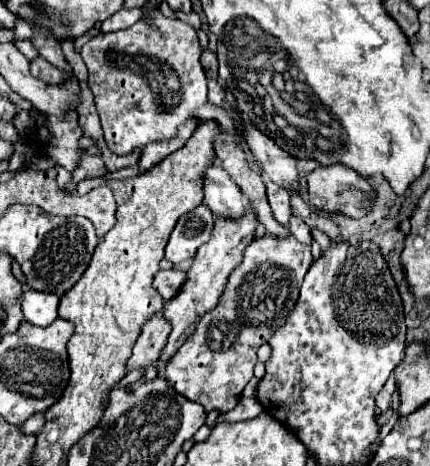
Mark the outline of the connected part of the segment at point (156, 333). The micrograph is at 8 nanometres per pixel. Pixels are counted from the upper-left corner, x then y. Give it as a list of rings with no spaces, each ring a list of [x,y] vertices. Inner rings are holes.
[[[156,313],[150,321],[146,321],[146,325],[142,327],[142,333],[134,345],[132,357],[128,361],[128,371],[134,369],[146,369],[146,365],[150,365],[152,361],[158,359],[160,351],[164,349],[166,341],[168,341],[168,333],[170,333],[170,323],[166,321],[166,317],[160,313]]]

